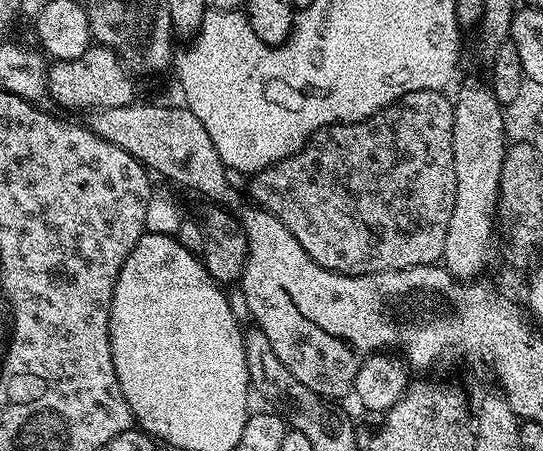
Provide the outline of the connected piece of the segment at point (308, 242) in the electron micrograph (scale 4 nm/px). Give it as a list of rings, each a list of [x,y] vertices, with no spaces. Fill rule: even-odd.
[[[443,91],[405,93],[397,101],[393,101],[387,107],[382,107],[376,115],[370,115],[368,119],[362,119],[356,123],[334,123],[328,127],[323,127],[320,131],[313,132],[311,138],[307,140],[307,144],[296,155],[290,155],[288,159],[283,159],[280,163],[275,163],[263,171],[256,171],[254,175],[250,176],[250,202],[264,207],[269,213],[273,213],[273,217],[277,217],[277,221],[281,221],[281,225],[285,225],[285,229],[289,229],[289,233],[293,233],[293,237],[297,237],[297,241],[301,241],[301,249],[305,249],[305,253],[309,253],[309,257],[313,257],[313,261],[317,261],[317,265],[321,265],[326,271],[335,271],[338,275],[372,275],[382,271],[396,271],[397,269],[409,269],[410,267],[430,267],[438,264],[443,257],[445,233],[449,233],[449,217],[453,217],[453,201],[457,197],[457,173],[453,169],[453,117],[455,116],[455,109],[452,100],[448,96],[446,99],[445,96],[446,94]]]

